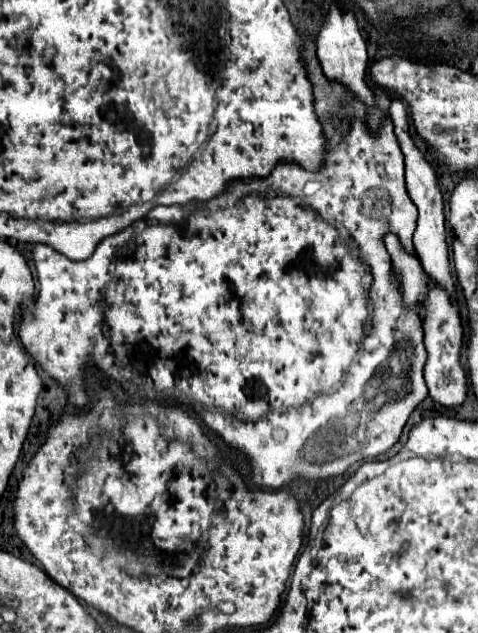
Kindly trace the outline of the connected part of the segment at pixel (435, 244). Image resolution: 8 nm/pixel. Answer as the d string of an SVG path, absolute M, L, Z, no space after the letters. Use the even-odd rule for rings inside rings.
M400 98L392 100L390 118L392 118L394 134L398 138L398 144L400 144L400 150L404 154L404 162L406 162L406 190L408 190L410 200L418 208L418 220L416 220L416 230L414 230L414 250L416 250L424 270L428 272L428 276L432 276L448 292L452 304L456 306L456 286L454 286L454 280L452 280L452 274L450 274L448 244L446 244L446 232L444 232L444 202L442 202L442 194L440 194L438 184L436 184L436 172L424 160L424 156L420 154L420 150L414 146L414 142L410 138L406 106Z

